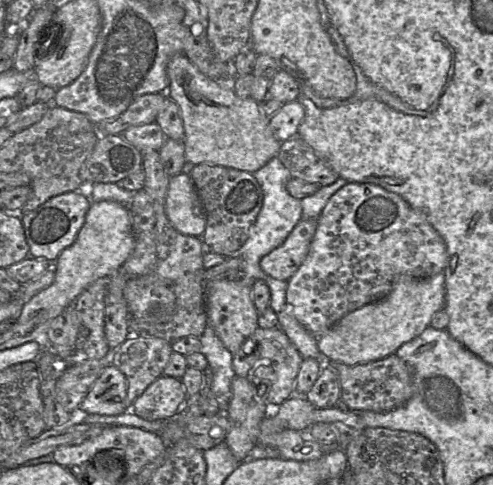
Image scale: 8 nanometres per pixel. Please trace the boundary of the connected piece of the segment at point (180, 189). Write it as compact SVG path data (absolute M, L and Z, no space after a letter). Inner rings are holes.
M190 174L170 177L165 196L165 213L172 227L181 234L201 237L206 216Z

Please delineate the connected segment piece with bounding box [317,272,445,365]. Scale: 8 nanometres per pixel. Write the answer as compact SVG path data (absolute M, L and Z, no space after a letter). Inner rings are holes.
M444 272L425 279L400 276L386 297L346 314L319 336L317 347L331 361L347 365L383 359L420 335L430 325L434 314L444 308L444 303Z

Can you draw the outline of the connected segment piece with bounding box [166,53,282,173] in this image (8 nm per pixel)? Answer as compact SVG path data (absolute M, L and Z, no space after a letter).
M183 54L174 55L166 68L169 85L166 95L179 107L184 127L184 156L186 161L197 164L215 164L253 173L272 158L277 157L281 147L270 127L270 119L264 113L262 104L251 97L236 96L228 82L219 82L201 73Z

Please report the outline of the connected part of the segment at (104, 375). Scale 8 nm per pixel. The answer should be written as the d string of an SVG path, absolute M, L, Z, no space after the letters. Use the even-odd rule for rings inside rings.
M107 365L83 398L79 409L91 414L119 415L126 411L127 381L115 366Z

